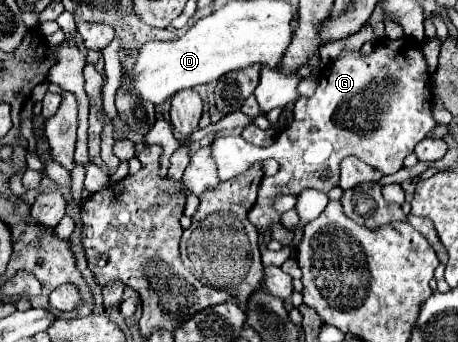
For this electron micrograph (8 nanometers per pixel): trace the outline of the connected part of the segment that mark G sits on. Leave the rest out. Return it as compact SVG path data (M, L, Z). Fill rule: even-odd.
M384 38L378 42L378 46L370 54L362 54L362 50L342 50L340 56L326 66L320 76L318 76L318 88L314 96L306 100L298 100L294 104L294 122L288 126L284 132L288 140L274 142L268 148L254 148L250 142L240 138L238 134L216 134L214 136L214 146L212 146L212 156L218 166L218 178L228 180L236 176L238 172L250 168L250 164L266 158L276 158L280 162L280 172L264 178L262 186L258 190L258 202L250 210L248 218L254 226L268 230L272 228L272 222L280 222L280 214L272 208L272 198L278 194L300 194L304 188L318 188L328 192L338 184L338 170L340 162L344 156L358 156L362 162L370 164L374 170L380 170L382 174L394 174L398 172L404 164L404 158L414 150L414 146L424 140L436 126L438 122L434 120L432 114L432 82L426 66L426 58L422 54L422 48L410 40L410 38L400 38L400 40L388 40Z

